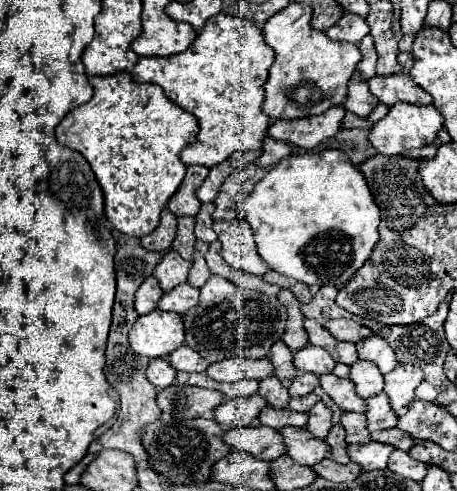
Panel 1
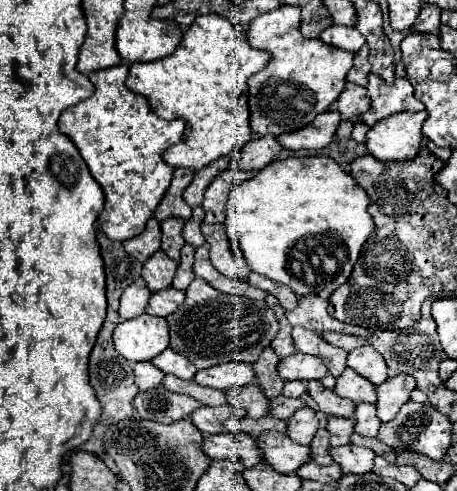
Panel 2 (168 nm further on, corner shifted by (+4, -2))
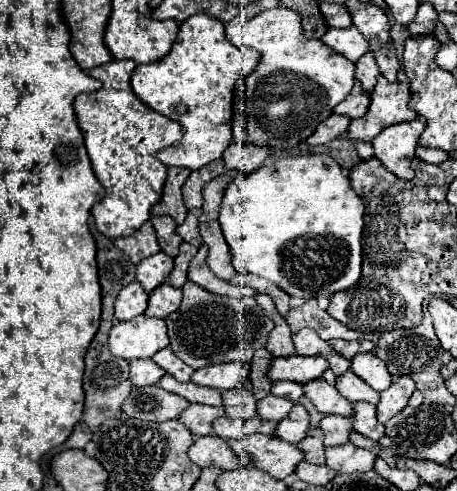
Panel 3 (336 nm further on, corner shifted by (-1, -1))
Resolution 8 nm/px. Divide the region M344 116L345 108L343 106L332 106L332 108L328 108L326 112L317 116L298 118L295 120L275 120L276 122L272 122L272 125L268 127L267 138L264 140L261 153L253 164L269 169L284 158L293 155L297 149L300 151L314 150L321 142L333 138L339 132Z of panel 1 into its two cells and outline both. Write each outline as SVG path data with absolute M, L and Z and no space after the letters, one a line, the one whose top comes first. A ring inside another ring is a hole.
M332 106L317 116L275 120L268 127L267 137L288 142L300 151L311 151L339 132L344 116L343 106Z
M267 137L264 140L259 157L255 159L253 164L269 169L271 166L278 164L278 162L284 158L293 155L296 150L297 148L288 142L281 142Z

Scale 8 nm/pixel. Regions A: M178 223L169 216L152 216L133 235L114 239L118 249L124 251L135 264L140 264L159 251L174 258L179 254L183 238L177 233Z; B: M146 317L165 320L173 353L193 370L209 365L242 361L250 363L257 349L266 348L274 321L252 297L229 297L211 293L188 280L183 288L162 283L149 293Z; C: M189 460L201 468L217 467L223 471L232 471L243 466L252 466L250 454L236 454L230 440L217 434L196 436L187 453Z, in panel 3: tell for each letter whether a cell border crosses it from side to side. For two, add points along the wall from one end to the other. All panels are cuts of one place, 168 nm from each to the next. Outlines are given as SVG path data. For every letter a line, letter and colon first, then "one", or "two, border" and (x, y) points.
A: two, border (150, 220), (149, 222), (154, 228), (161, 250)
B: two, border (182, 288), (180, 304), (165, 319)
C: one

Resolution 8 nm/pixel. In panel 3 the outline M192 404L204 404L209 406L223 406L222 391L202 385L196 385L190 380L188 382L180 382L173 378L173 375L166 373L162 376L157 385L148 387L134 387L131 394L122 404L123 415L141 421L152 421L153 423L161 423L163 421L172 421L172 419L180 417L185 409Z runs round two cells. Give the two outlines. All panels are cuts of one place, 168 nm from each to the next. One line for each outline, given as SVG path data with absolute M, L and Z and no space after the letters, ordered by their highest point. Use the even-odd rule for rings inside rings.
M170 373L163 375L158 384L165 391L188 399L189 403L223 406L222 391L219 389L196 385L190 380L188 382L180 382L174 379Z
M157 384L132 388L121 409L123 415L128 417L161 423L180 417L189 405L192 403L189 403L188 399L165 391Z

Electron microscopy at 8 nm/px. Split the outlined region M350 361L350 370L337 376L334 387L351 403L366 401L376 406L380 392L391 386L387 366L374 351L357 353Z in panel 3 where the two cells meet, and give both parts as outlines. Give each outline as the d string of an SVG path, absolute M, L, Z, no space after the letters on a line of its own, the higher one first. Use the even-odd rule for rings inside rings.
M374 351L357 353L351 361L350 371L368 383L376 391L385 391L391 386L392 377L385 363Z
M350 370L337 376L334 387L338 389L339 393L341 393L345 399L348 399L354 404L366 401L376 406L380 400L380 392L372 389L368 383L365 383L363 379L360 379L359 376Z

